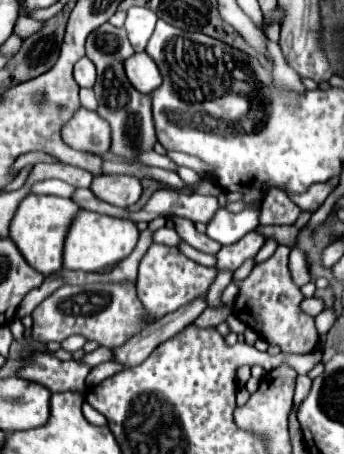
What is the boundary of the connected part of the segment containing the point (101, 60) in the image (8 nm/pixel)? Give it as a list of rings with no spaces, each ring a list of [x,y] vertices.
[[[110,23],[100,25],[86,39],[86,57],[96,65],[98,79],[94,93],[98,99],[98,115],[106,119],[112,127],[112,147],[110,151],[126,159],[136,159],[138,151],[152,149],[156,141],[154,121],[152,121],[152,97],[136,91],[126,77],[124,61],[134,55],[134,47],[128,43],[124,29],[118,29]]]

